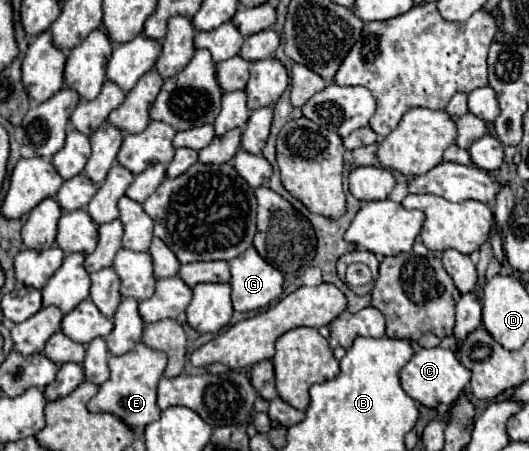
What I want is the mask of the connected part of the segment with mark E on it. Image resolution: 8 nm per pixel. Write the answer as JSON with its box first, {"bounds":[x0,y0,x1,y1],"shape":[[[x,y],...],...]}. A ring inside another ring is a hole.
{"bounds":[87,342,167,430],"shape":[[[139,342],[133,350],[121,356],[109,356],[111,376],[107,382],[101,384],[95,398],[89,400],[87,408],[91,412],[111,412],[119,416],[125,424],[133,426],[135,430],[145,430],[149,422],[155,422],[161,414],[157,406],[157,382],[163,376],[167,366],[167,354],[161,350],[151,350],[143,342]]]}

